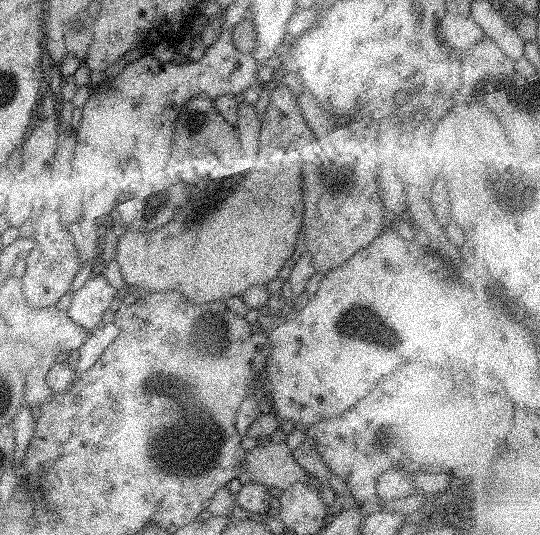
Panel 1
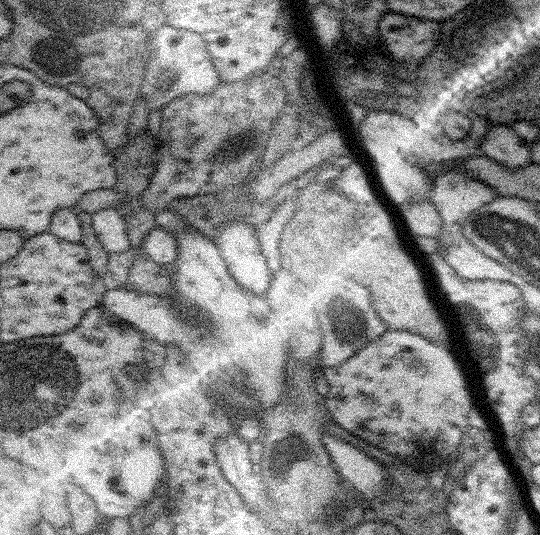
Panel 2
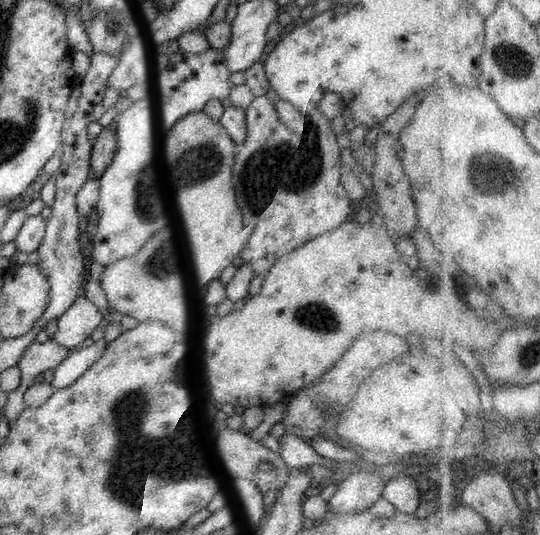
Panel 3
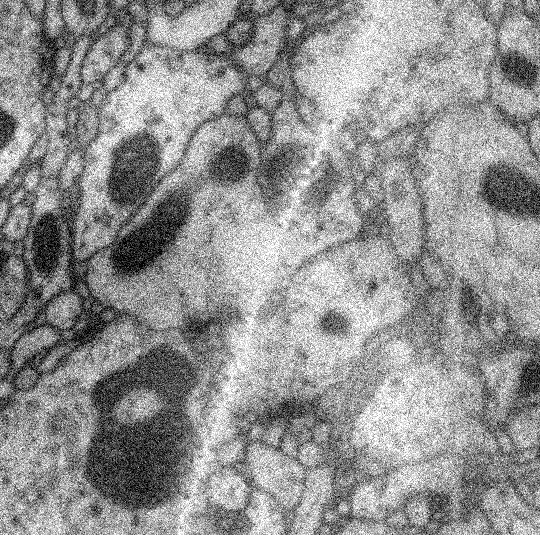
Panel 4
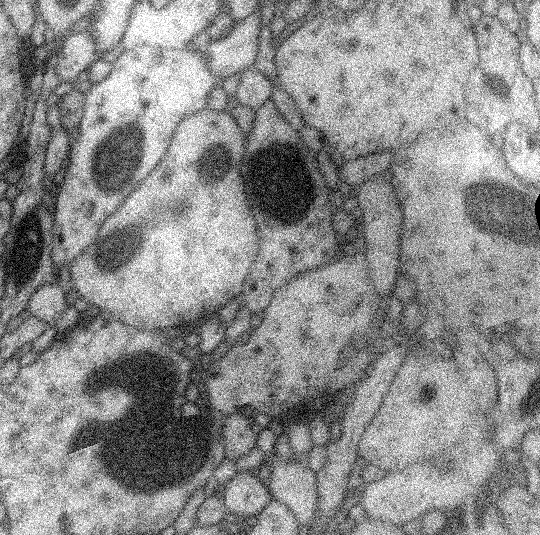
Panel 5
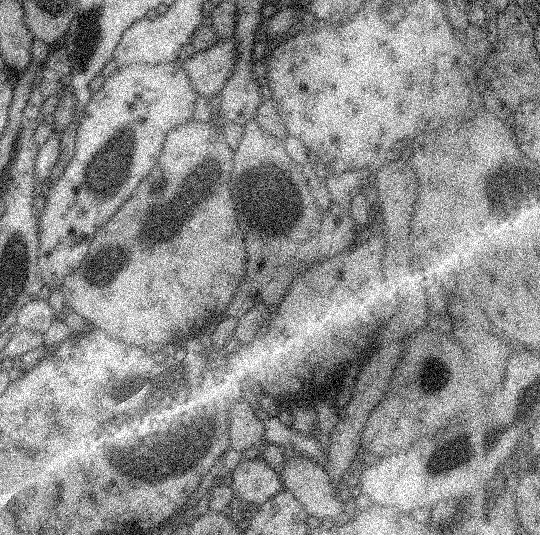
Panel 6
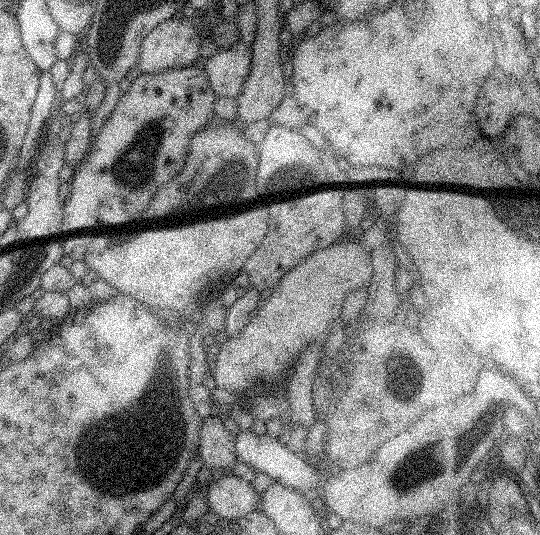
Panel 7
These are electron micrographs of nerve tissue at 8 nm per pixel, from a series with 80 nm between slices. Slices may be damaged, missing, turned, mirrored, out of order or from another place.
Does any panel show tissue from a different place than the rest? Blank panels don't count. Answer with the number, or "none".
2

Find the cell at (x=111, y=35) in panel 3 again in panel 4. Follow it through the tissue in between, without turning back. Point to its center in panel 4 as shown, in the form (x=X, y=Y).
(x=86, y=7)

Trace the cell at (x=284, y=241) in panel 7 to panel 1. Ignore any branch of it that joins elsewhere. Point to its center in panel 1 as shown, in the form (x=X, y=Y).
(x=342, y=213)

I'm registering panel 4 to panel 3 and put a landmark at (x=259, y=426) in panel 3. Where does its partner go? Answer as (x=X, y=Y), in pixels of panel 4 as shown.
(x=284, y=434)

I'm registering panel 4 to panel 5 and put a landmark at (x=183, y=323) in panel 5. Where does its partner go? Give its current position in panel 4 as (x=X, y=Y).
(x=197, y=328)

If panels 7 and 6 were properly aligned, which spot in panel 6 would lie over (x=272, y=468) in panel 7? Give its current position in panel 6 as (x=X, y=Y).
(x=298, y=453)

